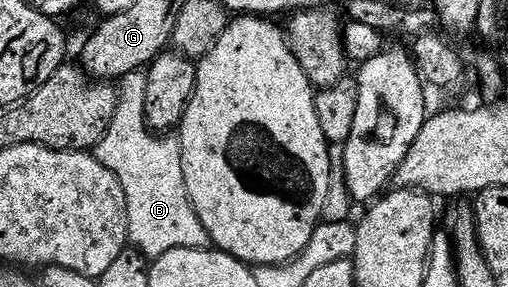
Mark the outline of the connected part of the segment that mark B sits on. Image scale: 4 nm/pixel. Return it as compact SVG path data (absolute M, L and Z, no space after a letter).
M136 71L122 78L118 90L117 111L93 155L121 183L127 204L127 235L130 244L144 257L154 259L165 251L212 248L211 237L205 231L191 197L185 187L183 153L179 142L171 135L156 135L145 119L146 72Z

